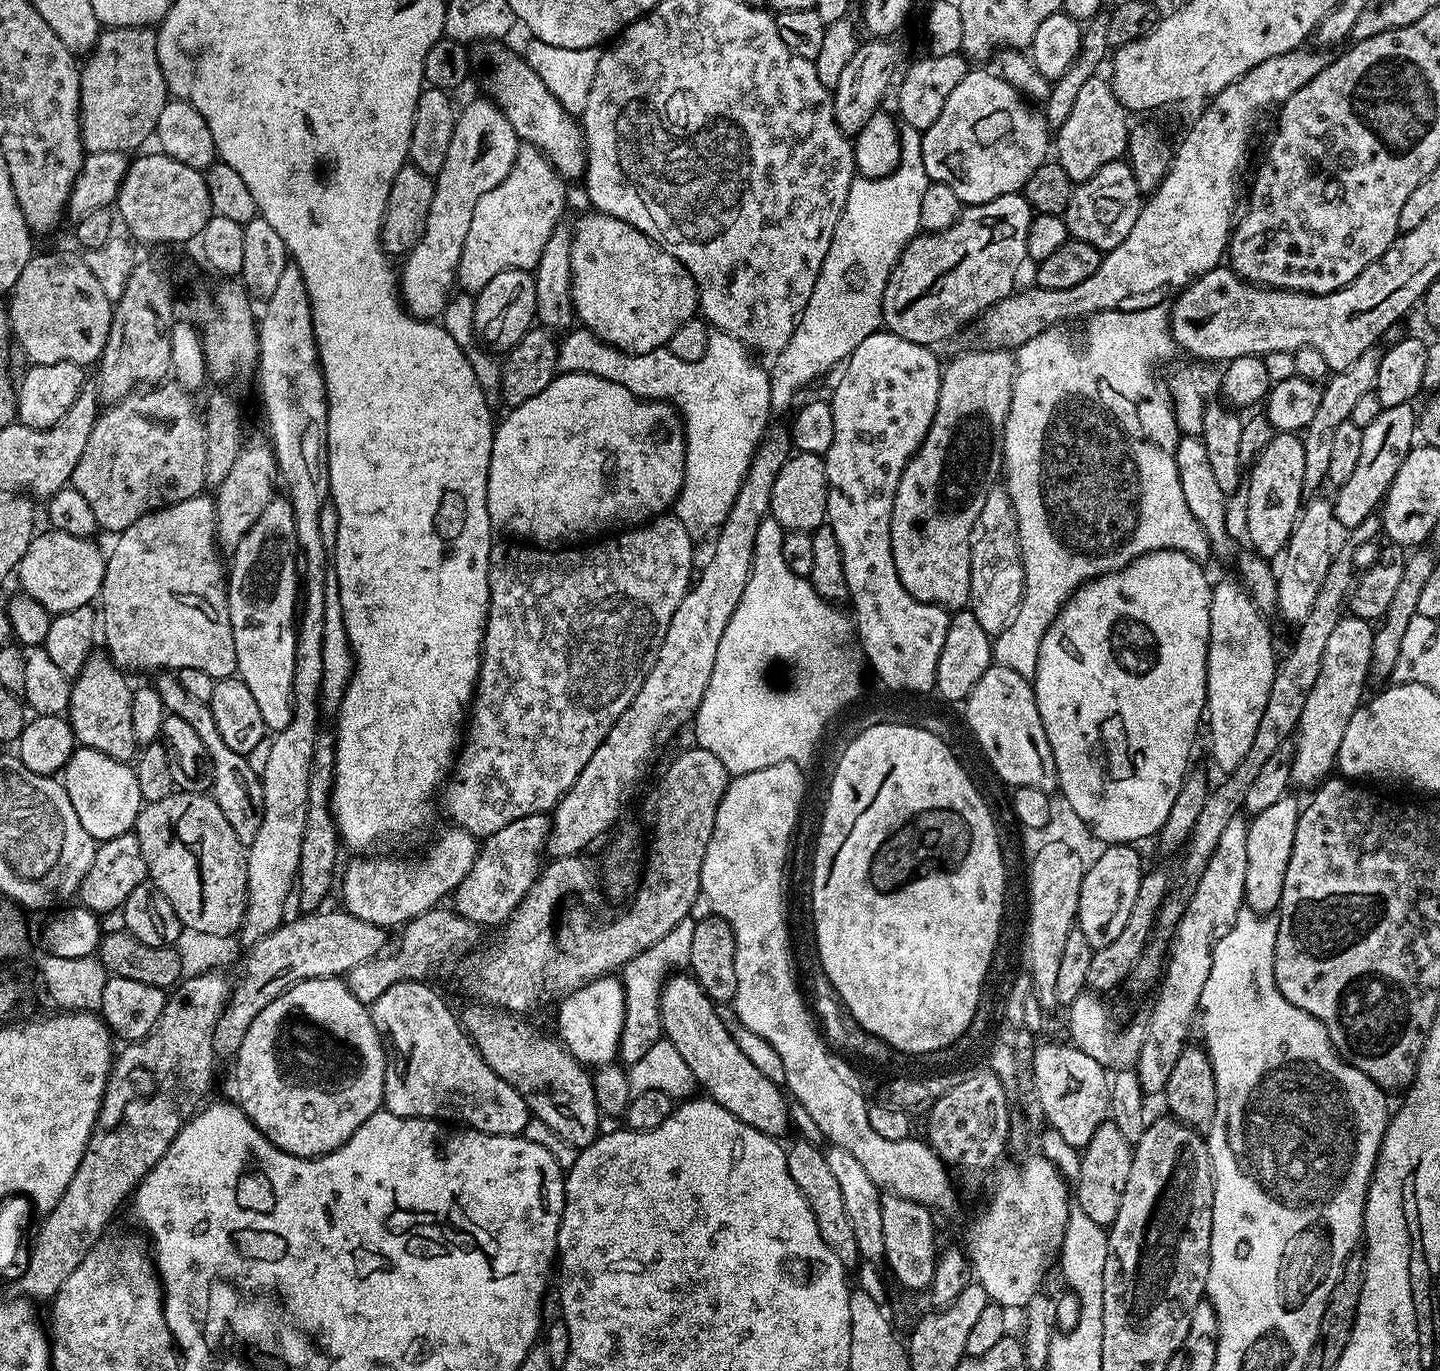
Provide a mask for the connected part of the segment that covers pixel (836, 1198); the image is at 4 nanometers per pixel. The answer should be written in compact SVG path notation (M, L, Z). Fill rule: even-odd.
M799 1138L793 1140L793 1144L789 1143L786 1148L788 1153L786 1166L790 1170L790 1178L794 1178L794 1186L798 1186L798 1190L802 1190L802 1194L806 1198L806 1202L814 1214L814 1222L818 1222L818 1234L822 1234L822 1242L826 1242L826 1246L830 1246L830 1250L834 1250L838 1262L842 1262L845 1269L855 1269L861 1263L861 1259L858 1242L854 1239L854 1226L850 1226L850 1218L846 1215L846 1205L842 1202L842 1189L838 1187L830 1165L826 1163L825 1149L818 1145L811 1145L810 1142Z

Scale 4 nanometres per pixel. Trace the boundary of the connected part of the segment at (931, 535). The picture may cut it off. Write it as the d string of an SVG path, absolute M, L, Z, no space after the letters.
M979 347L954 357L949 364L947 361L943 369L934 422L898 482L890 526L894 566L902 586L914 598L949 610L963 609L969 603L970 534L978 514L982 514L982 506L986 506L986 494L1002 472L1004 427L1016 377L1016 357L1011 351Z

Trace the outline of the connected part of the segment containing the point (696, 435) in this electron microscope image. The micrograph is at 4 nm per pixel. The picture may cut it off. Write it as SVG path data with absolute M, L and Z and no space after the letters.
M576 326L559 341L556 366L560 372L594 374L603 380L618 382L618 386L626 386L630 394L643 400L663 400L679 412L680 419L684 421L684 481L674 505L674 514L691 536L700 538L711 537L730 514L730 506L734 506L734 498L738 498L738 490L746 478L752 455L770 428L768 416L773 415L773 410L768 368L756 364L755 358L748 345L734 338L734 334L719 330L709 331L706 354L702 354L698 362L682 362L682 358L674 358L667 347L649 352L623 352L621 348L600 340L587 328Z

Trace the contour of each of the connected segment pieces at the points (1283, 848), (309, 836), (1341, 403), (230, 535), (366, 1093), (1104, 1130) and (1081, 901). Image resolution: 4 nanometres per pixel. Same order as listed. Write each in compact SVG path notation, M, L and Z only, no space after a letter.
M1285 794L1274 806L1255 813L1248 820L1244 902L1252 912L1272 914L1279 909L1282 882L1286 882L1286 866L1290 866L1290 850L1294 850L1294 830L1301 807L1301 801L1296 801L1292 794Z
M321 731L314 742L314 758L310 762L308 779L308 805L306 806L306 830L302 838L302 854L298 873L298 896L301 909L316 910L328 896L332 888L332 871L336 868L336 855L342 852L340 831L336 829L336 819L332 817L332 783L336 765L336 738L331 731Z
M1379 347L1366 350L1366 354L1362 354L1362 358L1357 358L1351 366L1346 366L1346 370L1332 372L1328 379L1323 381L1318 410L1315 411L1314 418L1311 419L1308 427L1302 432L1306 458L1306 470L1304 471L1305 493L1315 493L1319 489L1316 487L1327 481L1330 454L1333 452L1334 434L1337 433L1338 426L1350 421L1351 411L1357 405L1358 398L1362 394L1366 394L1367 391L1375 389L1381 355L1382 352Z
M267 439L252 440L241 447L234 467L226 479L214 490L214 503L216 506L216 530L218 544L225 553L236 551L238 542L246 538L250 526L258 522L258 514L262 514L264 507L274 498L272 492L278 488L278 473L276 470L276 453Z
M335 976L303 980L287 988L278 998L274 998L274 1002L267 1004L254 1018L254 1022L250 1022L234 1057L237 1096L235 1099L238 1101L240 1109L250 1118L250 1122L254 1122L256 1129L266 1138L270 1138L270 1142L274 1146L295 1156L324 1156L327 1152L332 1152L338 1146L345 1144L354 1134L354 1130L358 1130L358 1126L362 1126L362 1122L366 1122L366 1118L381 1111L384 1103L384 1062L384 1041L381 1040L380 1033L374 1026L371 1011L365 1004L358 1002L358 998L354 998L354 994L350 994L347 983Z
M1105 1122L1096 1127L1087 1146L1080 1152L1080 1178L1074 1188L1074 1202L1082 1214L1087 1214L1093 1222L1110 1226L1114 1218L1118 1218L1118 1206L1122 1206L1122 1194L1126 1194L1126 1178L1130 1178L1133 1147L1130 1142L1126 1142L1126 1138L1122 1138L1118 1126Z
M1109 844L1103 850L1105 852L1084 869L1076 911L1077 925L1082 934L1086 934L1086 942L1090 942L1093 950L1110 946L1110 942L1114 942L1114 938L1118 938L1118 933L1126 927L1142 875L1140 856L1133 845Z

